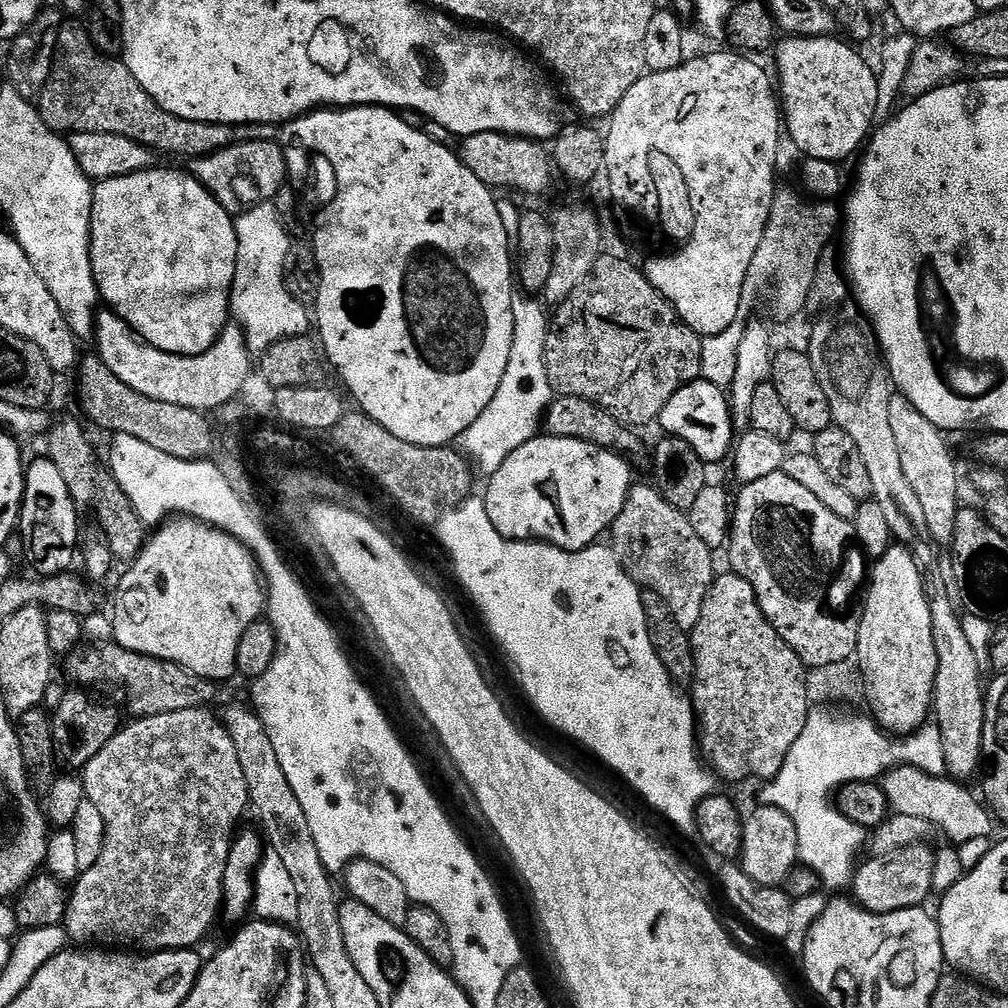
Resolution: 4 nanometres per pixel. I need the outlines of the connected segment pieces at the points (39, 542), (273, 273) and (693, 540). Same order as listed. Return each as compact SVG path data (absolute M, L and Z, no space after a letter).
M41 456L25 469L24 500L21 504L20 535L35 575L39 577L63 575L74 560L74 548L78 542L77 503L71 496L66 480L49 458Z
M261 202L249 208L247 212L241 212L235 217L236 237L238 238L238 258L236 259L236 273L232 283L232 299L230 301L230 312L240 323L240 328L244 331L244 340L248 343L248 348L255 354L263 354L274 346L274 342L282 342L286 338L295 336L308 336L314 324L310 315L309 305L301 300L295 300L286 290L284 285L284 263L286 254L290 247L288 232L284 229L285 221L276 212L272 202Z
M633 483L622 506L622 514L612 523L610 547L631 580L641 589L658 594L674 614L678 626L691 634L702 618L702 602L713 582L712 553L698 538L689 517L676 509L651 483Z

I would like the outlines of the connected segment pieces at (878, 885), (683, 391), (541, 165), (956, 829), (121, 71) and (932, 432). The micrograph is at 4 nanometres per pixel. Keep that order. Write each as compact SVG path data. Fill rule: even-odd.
M927 843L906 846L902 850L894 850L885 856L872 856L868 861L861 863L851 879L850 891L857 904L867 912L893 912L907 908L919 908L925 903L928 895L933 895L935 882L937 853L928 849Z
M706 379L692 380L683 384L676 393L662 406L658 424L665 428L669 437L680 437L693 447L705 462L720 460L733 451L732 412L728 409L725 389L712 384Z
M483 132L467 137L463 144L464 165L470 169L475 179L487 184L493 190L517 188L520 192L544 192L552 184L553 161L543 143L525 140L522 136Z
M898 765L882 777L882 787L888 807L897 816L907 814L913 818L926 818L933 829L944 831L946 841L959 846L971 842L974 838L989 838L993 835L994 816L982 803L981 797L967 792L965 785L947 775L935 776L924 773L912 765ZM953 840L953 841L952 841Z
M64 28L56 36L56 49L52 52L52 69L48 77L43 77L38 89L38 111L40 120L46 127L57 134L71 134L73 132L105 132L106 134L122 134L122 138L130 138L142 146L152 149L153 152L164 156L209 156L210 154L241 144L247 140L273 139L274 132L271 124L211 124L210 122L190 122L186 118L178 118L166 110L162 110L138 86L138 82L130 74L123 59L111 60L108 54L97 48L88 39L85 29Z
M900 392L892 395L888 404L888 417L902 461L902 474L906 474L906 482L910 482L914 494L918 494L922 514L926 514L927 535L933 536L931 539L937 545L951 545L955 534L955 520L961 510L962 501L960 476L956 473L956 464L952 461L950 450L943 438L945 435Z

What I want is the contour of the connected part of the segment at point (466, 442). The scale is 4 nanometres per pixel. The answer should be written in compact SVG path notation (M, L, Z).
M532 302L520 304L520 312L512 313L516 323L514 342L506 374L502 374L502 386L498 386L498 394L494 394L490 406L486 406L486 410L478 414L478 422L467 428L458 441L459 451L485 474L495 472L502 466L508 453L518 450L518 446L536 437L541 431L548 405L554 399L552 383L544 361L544 343L548 337L550 323L549 313L543 307L532 308Z

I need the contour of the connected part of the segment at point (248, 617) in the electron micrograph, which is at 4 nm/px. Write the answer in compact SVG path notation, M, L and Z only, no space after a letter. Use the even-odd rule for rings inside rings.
M172 518L161 523L159 527L147 537L146 543L140 549L135 560L127 565L128 573L120 580L116 588L116 605L112 608L112 636L111 639L120 647L137 652L143 656L149 656L155 660L165 660L171 664L177 664L193 676L199 676L201 680L221 682L234 676L236 672L236 655L238 654L238 642L242 642L242 634L255 620L261 619L266 612L266 588L262 583L262 573L257 565L255 556L244 547L240 541L235 540L229 532L221 532L204 524L201 520L189 518Z

